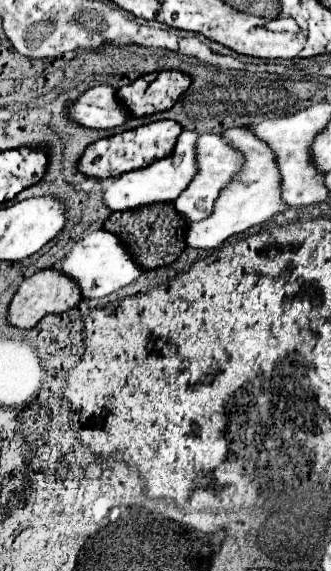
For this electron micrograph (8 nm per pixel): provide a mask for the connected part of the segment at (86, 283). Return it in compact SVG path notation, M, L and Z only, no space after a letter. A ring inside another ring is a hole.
M106 230L92 232L88 236L84 236L80 242L76 242L72 252L60 262L60 270L64 274L72 276L80 284L84 300L108 296L120 288L132 284L144 272L142 268L138 268L138 262L134 260L134 256L126 248L126 244L122 240L118 240L118 236L114 236L112 232L106 232Z

